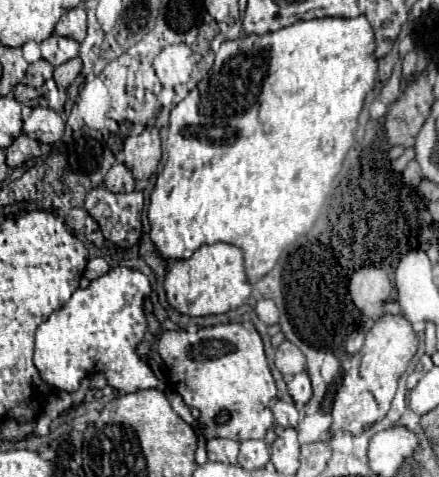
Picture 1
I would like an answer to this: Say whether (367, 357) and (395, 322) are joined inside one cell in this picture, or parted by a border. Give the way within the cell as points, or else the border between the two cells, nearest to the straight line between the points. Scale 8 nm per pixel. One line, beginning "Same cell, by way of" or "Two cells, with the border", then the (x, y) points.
Same cell, by way of (382, 342)

